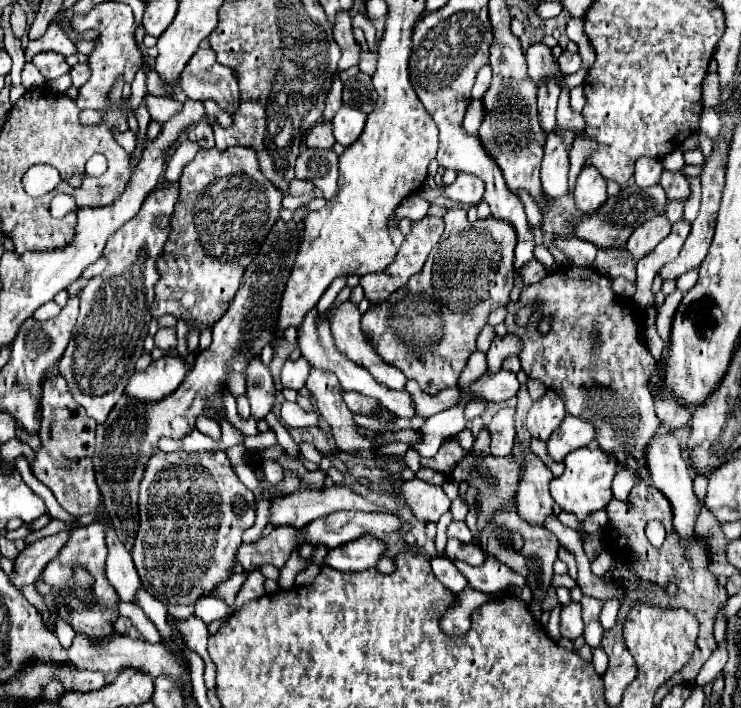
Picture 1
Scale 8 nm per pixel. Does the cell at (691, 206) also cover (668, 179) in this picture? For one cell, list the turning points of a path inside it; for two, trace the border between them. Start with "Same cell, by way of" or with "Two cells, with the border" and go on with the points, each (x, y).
Two cells, with the border (684, 203), (687, 202), (687, 200), (689, 200), (691, 195), (690, 184), (689, 182), (687, 182), (685, 175)

